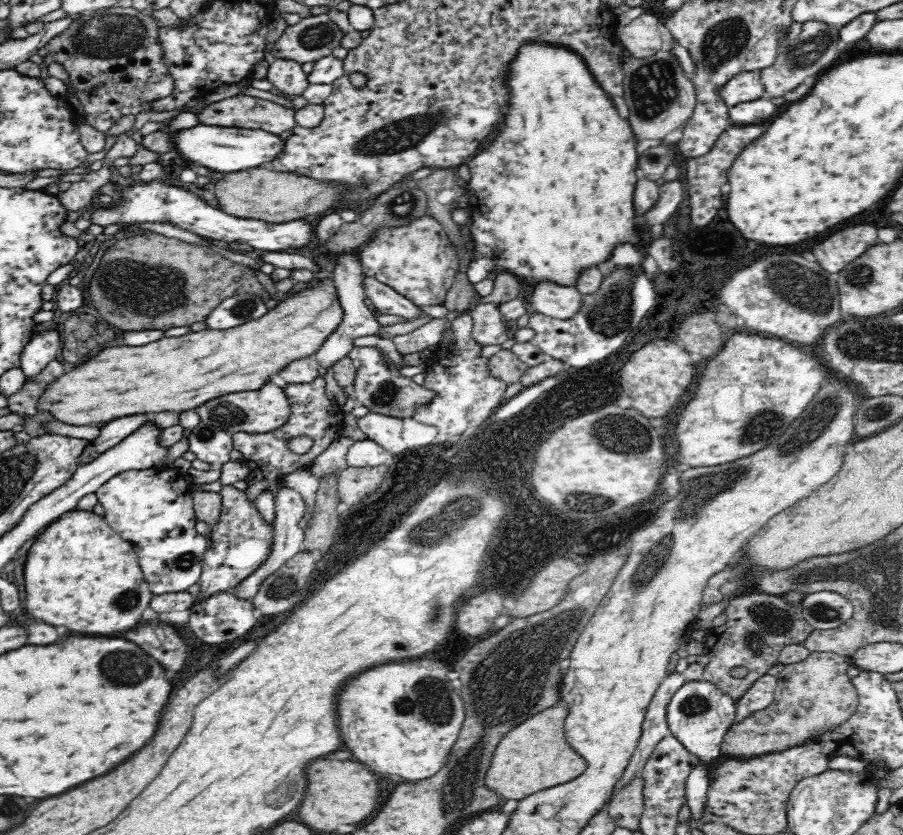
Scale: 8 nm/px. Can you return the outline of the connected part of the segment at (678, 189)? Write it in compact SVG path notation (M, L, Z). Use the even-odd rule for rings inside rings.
M680 179L666 181L660 185L660 198L653 208L644 214L644 220L648 222L644 228L653 224L664 224L672 215L676 214L678 206L684 200L685 190Z

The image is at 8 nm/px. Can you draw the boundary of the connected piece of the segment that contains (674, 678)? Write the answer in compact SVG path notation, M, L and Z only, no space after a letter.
M667 674L664 681L658 686L655 695L652 697L641 726L641 735L633 755L629 760L626 770L622 772L620 780L614 786L616 789L626 786L636 775L640 774L656 744L670 734L668 723L666 723L667 706L672 696L684 684L686 684L683 674Z

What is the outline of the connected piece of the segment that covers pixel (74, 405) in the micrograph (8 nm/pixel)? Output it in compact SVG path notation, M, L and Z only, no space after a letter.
M316 279L298 292L290 292L281 297L274 308L260 318L227 329L208 329L178 337L162 337L146 346L118 346L102 350L94 360L66 372L54 384L48 384L40 398L39 412L48 412L57 421L74 426L108 423L126 416L174 411L182 413L196 409L208 400L225 396L232 392L250 392L262 388L274 374L282 372L290 362L313 356L340 326L344 309L340 305L334 279Z

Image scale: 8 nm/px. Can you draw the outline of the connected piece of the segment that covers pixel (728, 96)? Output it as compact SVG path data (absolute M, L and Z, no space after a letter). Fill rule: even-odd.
M760 69L752 72L739 72L719 90L721 99L728 107L740 103L758 100L764 96L764 85L761 83Z

